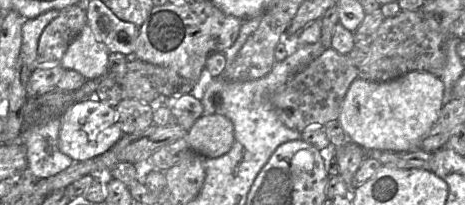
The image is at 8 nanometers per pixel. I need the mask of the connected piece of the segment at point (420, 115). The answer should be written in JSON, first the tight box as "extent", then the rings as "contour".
{"extent":[338,71,444,150],"contour":[[[411,71],[383,83],[357,78],[347,91],[338,119],[347,139],[365,150],[420,150],[421,142],[439,117],[444,90],[441,78],[427,71]]]}

